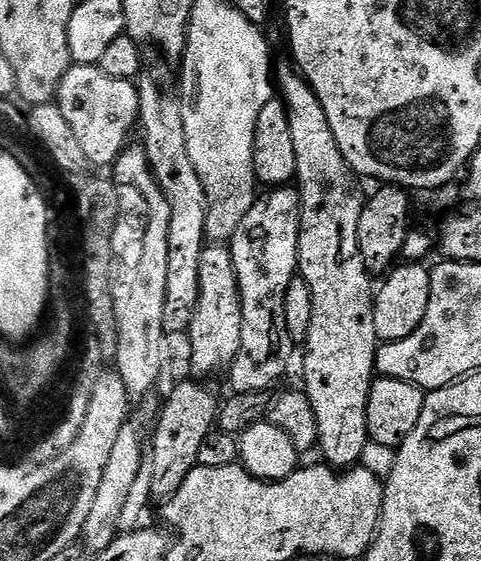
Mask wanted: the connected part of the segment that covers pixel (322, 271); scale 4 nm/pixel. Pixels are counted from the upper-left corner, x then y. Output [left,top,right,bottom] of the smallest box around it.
[277,62,381,468]

